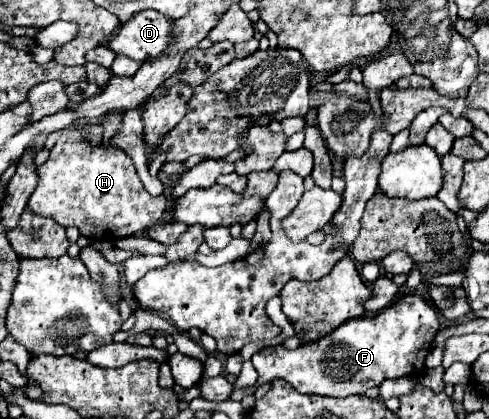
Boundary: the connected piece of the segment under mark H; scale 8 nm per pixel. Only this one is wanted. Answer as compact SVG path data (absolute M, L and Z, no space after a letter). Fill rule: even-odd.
M73 132L73 134L59 136L57 144L51 150L49 160L43 166L39 166L39 184L37 184L35 192L31 194L31 198L29 198L29 208L35 214L53 218L55 222L59 222L65 228L67 226L77 226L79 232L87 238L115 242L117 238L135 236L135 234L155 226L155 222L161 220L161 216L167 208L167 198L165 198L165 194L151 196L143 188L131 158L123 150L113 148L113 146L107 146L107 148L91 146L87 142L87 134Z

